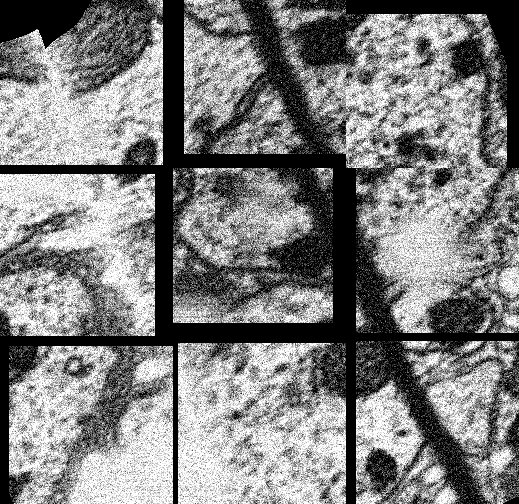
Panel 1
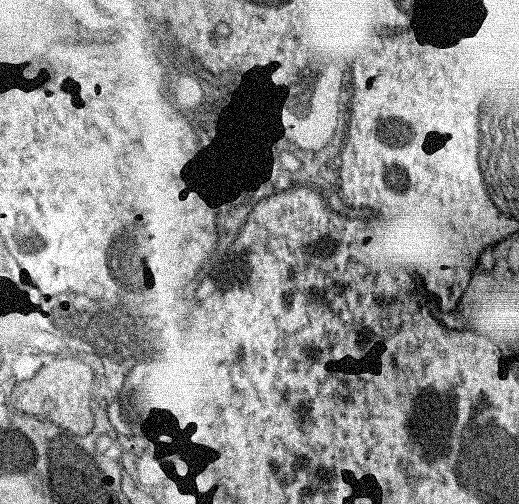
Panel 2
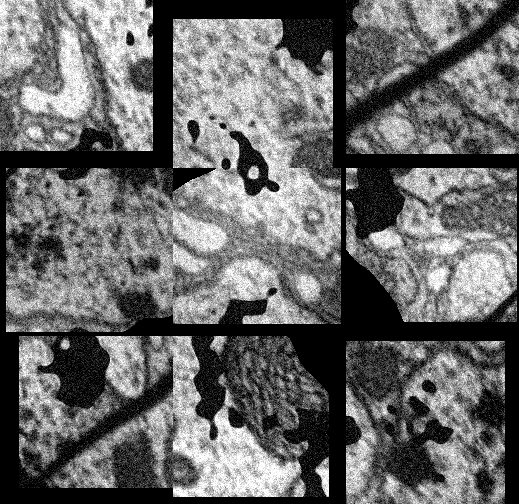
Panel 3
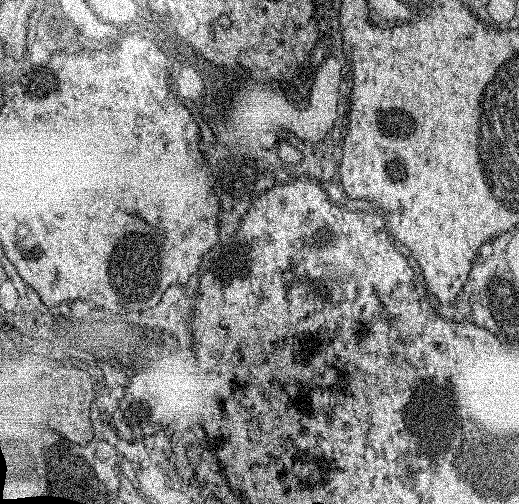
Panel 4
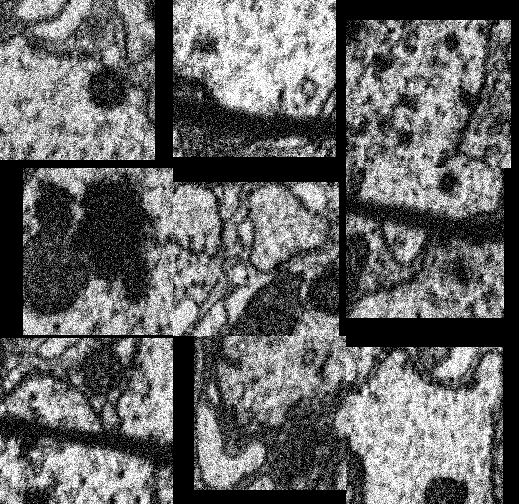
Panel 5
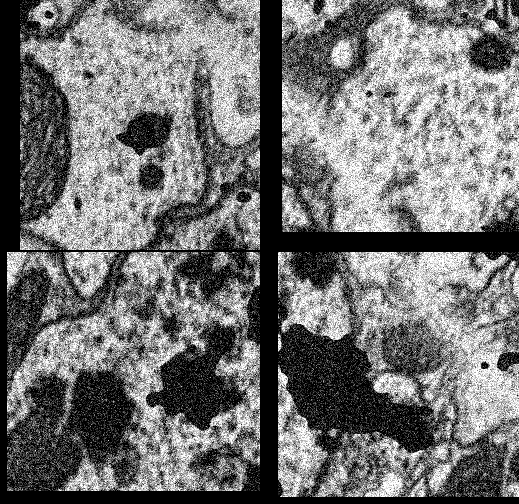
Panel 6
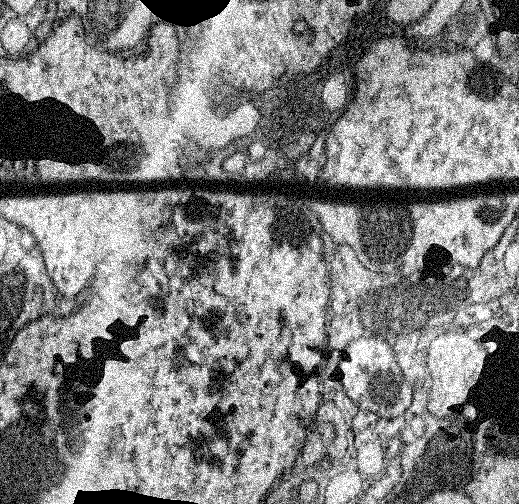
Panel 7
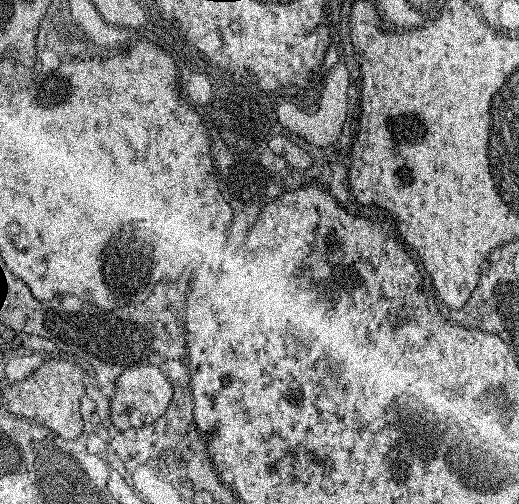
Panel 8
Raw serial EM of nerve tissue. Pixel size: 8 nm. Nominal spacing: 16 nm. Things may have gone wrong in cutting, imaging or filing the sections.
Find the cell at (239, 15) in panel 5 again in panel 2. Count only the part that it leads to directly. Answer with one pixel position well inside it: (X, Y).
(91, 142)

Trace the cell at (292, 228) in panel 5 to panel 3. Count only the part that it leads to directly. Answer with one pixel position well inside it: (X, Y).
(479, 286)

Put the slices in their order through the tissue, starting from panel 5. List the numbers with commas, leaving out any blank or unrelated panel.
5, 8, 6, 4, 7, 2, 1, 3

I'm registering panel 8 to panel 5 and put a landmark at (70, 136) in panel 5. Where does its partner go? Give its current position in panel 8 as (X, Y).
(89, 134)

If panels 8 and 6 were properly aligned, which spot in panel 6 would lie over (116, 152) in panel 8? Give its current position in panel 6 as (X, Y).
(423, 115)

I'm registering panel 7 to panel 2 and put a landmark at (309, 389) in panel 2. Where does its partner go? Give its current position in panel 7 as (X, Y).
(213, 357)

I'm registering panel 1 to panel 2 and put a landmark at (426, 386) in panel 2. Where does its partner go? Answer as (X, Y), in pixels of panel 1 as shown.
(302, 60)

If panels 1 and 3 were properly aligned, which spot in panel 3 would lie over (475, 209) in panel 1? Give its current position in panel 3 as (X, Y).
(474, 103)

